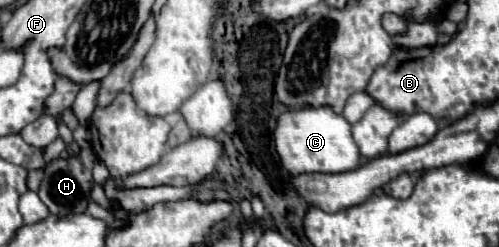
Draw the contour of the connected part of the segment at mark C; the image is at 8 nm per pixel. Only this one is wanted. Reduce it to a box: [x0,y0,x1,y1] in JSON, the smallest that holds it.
[273,109,361,175]

